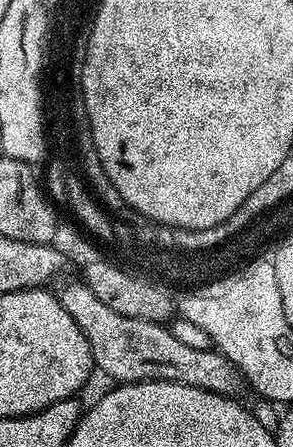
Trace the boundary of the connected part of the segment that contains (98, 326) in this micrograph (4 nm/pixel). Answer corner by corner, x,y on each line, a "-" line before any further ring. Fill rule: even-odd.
84,280
67,282
61,290
56,290
55,296
63,311
75,319
75,327
83,331
87,347
91,347
94,366
102,369
113,383
174,381
232,398
238,396
241,388
246,388
242,373
216,349
199,351
195,347
186,347
162,322
131,319
131,315
111,311
111,307
106,307
96,295
91,295

